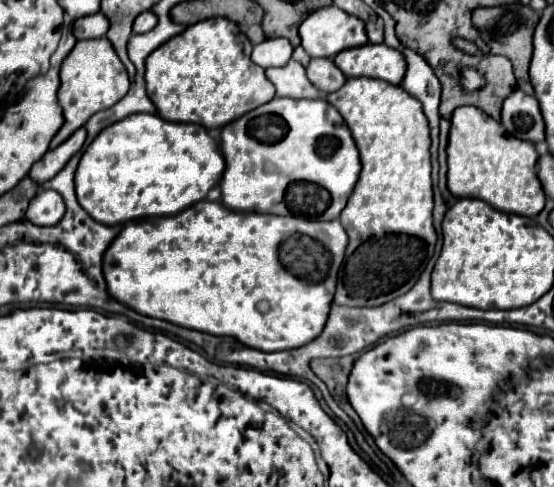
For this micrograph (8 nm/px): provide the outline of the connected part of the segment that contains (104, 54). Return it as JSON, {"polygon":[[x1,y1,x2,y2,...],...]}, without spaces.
{"polygon":[[106,37,78,41,74,45,74,49,68,53,68,57,62,61,60,81,62,81,62,85,58,91,58,99,60,99,60,105,64,109,64,125,62,125,62,131,58,131,58,135,54,135,50,149,58,147,76,129,84,127,84,123,94,113,98,113,102,109,110,109,114,103,118,103,128,93,128,87,130,87,126,67,118,59,112,43]]}

